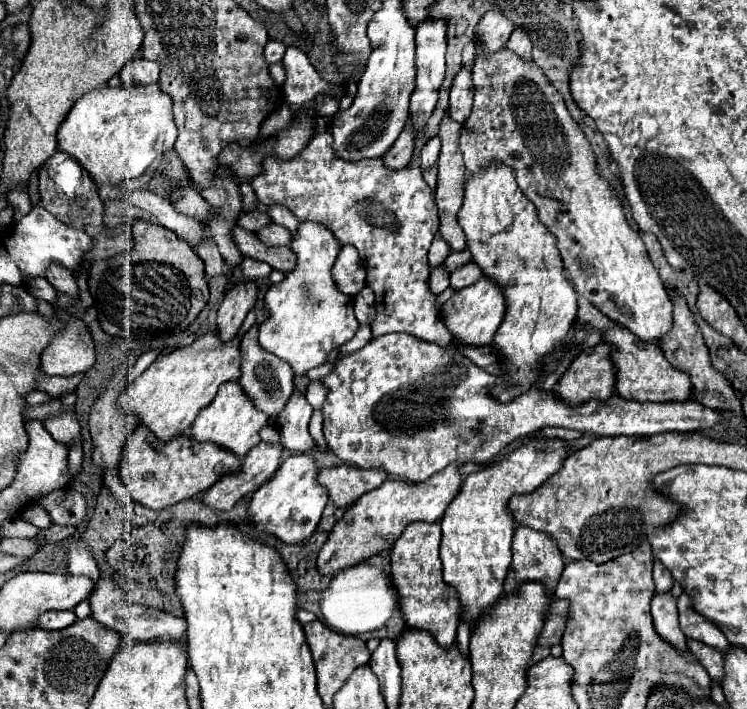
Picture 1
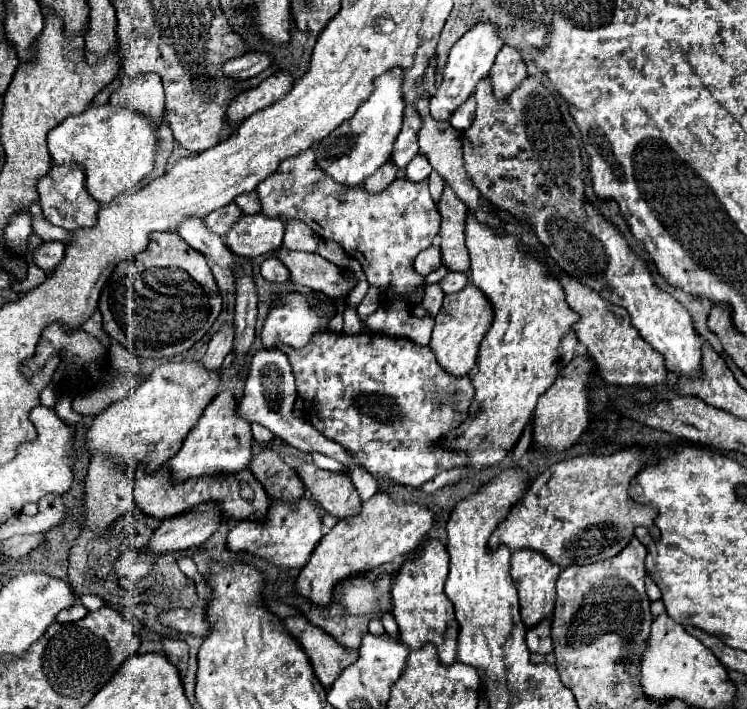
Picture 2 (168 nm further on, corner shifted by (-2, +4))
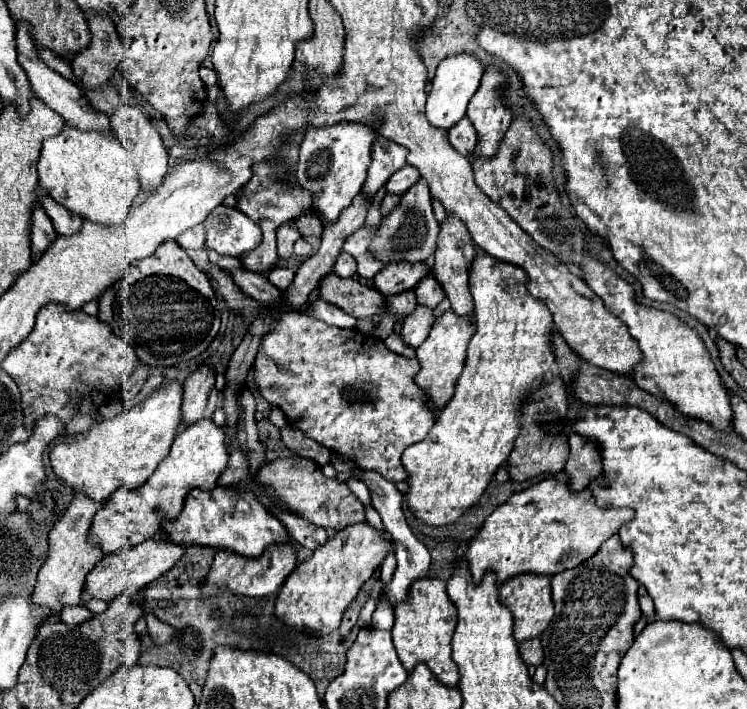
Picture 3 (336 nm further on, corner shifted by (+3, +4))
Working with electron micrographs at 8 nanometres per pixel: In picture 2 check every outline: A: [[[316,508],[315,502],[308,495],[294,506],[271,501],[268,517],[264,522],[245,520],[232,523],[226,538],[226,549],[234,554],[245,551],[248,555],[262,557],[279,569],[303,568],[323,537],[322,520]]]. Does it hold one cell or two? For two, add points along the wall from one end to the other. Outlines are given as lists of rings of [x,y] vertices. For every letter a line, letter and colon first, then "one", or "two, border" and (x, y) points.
A: one

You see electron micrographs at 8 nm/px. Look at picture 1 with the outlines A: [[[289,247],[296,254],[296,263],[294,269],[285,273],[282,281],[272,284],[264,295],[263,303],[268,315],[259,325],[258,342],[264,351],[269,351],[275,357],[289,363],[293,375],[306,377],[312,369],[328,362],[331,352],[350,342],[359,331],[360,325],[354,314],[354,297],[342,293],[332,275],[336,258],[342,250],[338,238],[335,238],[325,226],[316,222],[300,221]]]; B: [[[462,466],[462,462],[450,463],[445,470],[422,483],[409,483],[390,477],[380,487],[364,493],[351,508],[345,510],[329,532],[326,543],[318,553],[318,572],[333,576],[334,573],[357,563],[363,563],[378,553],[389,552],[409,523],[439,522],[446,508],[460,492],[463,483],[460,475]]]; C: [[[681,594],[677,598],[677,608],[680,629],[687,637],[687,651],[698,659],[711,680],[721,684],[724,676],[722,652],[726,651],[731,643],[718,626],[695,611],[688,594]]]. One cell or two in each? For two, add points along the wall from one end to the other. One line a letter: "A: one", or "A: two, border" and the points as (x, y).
A: one
B: one
C: two, border (687, 638), (691, 637), (705, 642), (716, 647), (721, 652)

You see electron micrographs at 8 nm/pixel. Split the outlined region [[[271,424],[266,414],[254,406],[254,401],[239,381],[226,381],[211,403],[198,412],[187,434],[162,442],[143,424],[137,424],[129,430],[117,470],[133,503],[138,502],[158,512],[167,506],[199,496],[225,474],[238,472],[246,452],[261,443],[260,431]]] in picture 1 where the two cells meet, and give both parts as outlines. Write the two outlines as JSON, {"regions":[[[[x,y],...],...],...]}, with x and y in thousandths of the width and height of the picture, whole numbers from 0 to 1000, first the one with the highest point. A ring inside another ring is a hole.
{"regions":[[[[303,537],[282,568],[265,581],[252,612],[261,623],[284,623],[288,629],[308,635],[319,646],[328,646],[329,638],[349,625],[348,608],[364,598],[356,584],[340,573],[337,561],[329,556],[320,537]]],[[[183,598],[173,606],[157,663],[178,709],[185,708],[212,722],[217,717],[272,697],[301,669],[319,666],[323,656],[324,646],[284,623],[261,623],[252,611],[217,623],[198,602]]]]}

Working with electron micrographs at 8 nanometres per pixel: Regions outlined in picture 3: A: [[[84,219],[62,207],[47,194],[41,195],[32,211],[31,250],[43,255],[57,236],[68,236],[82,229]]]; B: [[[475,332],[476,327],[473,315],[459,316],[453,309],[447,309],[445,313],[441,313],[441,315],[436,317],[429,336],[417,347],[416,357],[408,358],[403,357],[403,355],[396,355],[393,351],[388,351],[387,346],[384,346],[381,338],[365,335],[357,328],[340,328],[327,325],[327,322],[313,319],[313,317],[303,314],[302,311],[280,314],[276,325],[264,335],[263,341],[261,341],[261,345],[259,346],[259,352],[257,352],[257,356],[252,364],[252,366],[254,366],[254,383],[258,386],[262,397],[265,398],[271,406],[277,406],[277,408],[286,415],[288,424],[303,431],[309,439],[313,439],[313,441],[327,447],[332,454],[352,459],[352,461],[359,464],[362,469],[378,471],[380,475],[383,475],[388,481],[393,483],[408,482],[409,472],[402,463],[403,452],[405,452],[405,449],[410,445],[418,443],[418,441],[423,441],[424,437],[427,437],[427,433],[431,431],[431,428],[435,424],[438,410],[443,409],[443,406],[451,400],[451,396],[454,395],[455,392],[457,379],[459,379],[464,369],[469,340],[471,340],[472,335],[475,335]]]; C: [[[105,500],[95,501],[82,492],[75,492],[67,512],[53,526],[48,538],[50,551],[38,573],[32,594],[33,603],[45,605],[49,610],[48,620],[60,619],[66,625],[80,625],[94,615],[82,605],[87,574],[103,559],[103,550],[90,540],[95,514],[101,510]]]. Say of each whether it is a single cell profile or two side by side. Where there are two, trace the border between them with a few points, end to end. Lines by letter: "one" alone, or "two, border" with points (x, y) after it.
A: two, border (39, 201), (41, 208), (52, 222), (54, 231), (58, 235)
B: two, border (416, 357), (420, 368), (414, 375), (414, 381), (425, 392), (429, 403), (437, 410)
C: two, border (81, 604), (67, 604), (59, 612), (59, 618)

